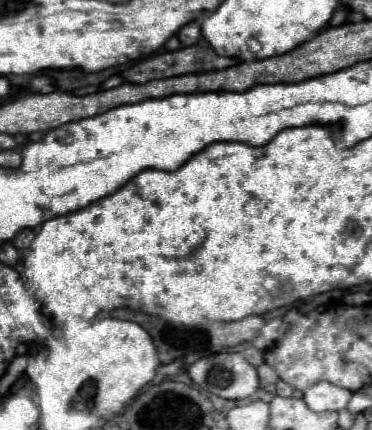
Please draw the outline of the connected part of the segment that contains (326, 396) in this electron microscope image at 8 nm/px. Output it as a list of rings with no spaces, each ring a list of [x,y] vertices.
[[[318,382],[304,392],[304,402],[314,412],[324,412],[324,410],[340,412],[346,408],[350,396],[352,396],[350,390],[338,388],[330,382]]]

